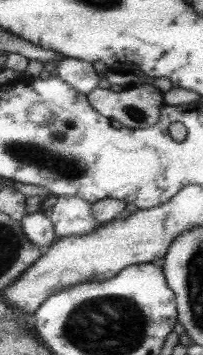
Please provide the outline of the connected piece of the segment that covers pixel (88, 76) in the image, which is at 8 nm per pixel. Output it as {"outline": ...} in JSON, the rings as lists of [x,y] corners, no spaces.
{"outline":[[[66,58],[56,64],[57,76],[71,84],[77,91],[88,95],[100,85],[100,75],[93,63],[75,58]]]}

